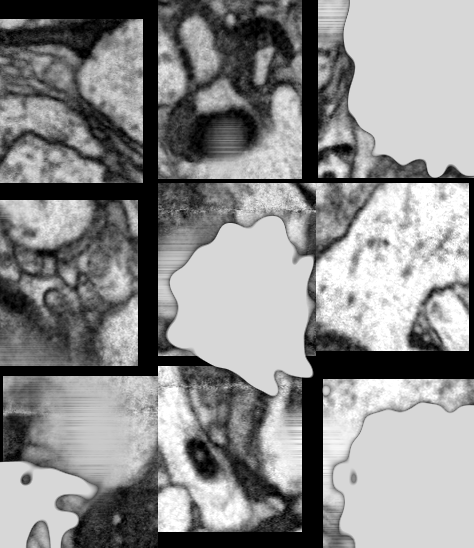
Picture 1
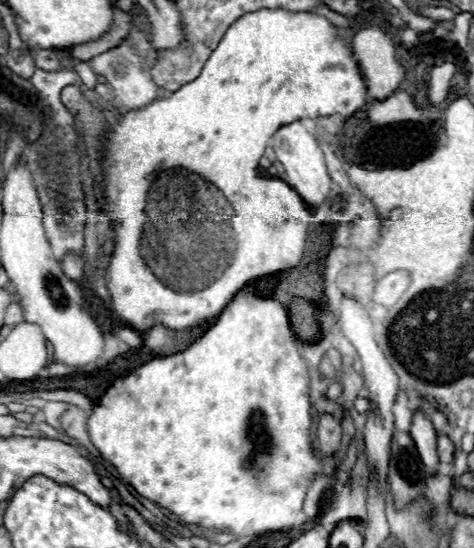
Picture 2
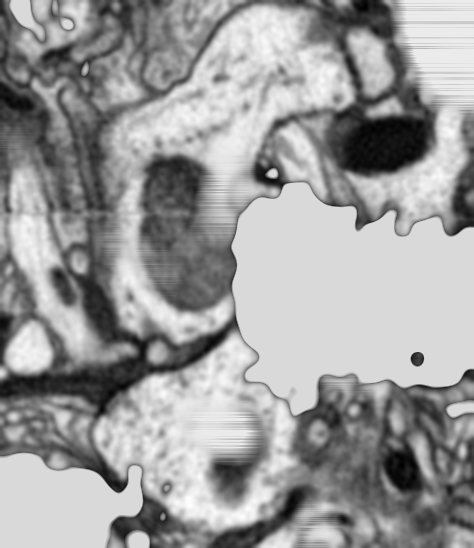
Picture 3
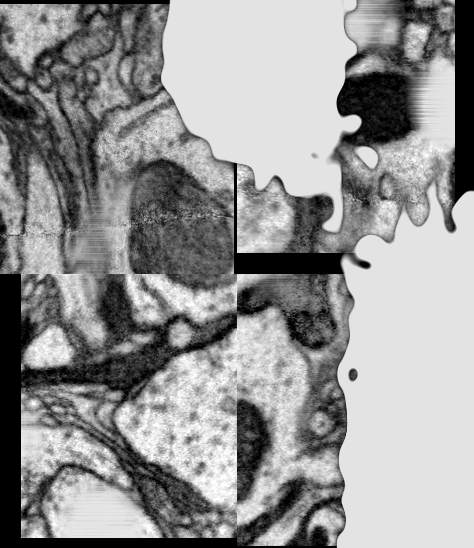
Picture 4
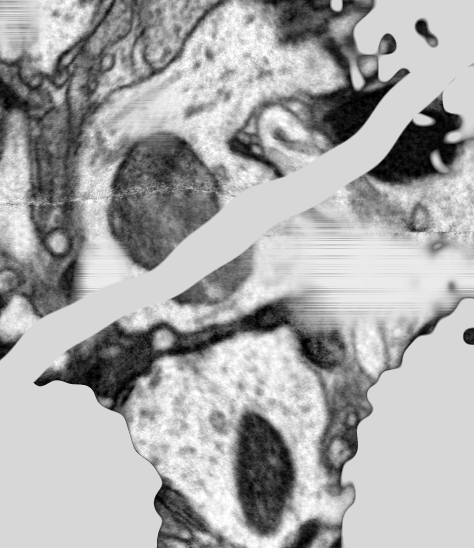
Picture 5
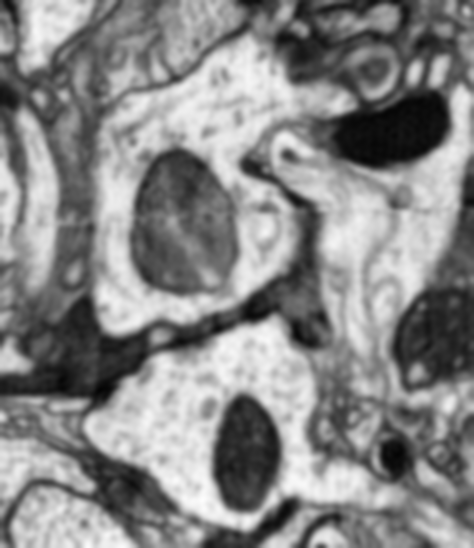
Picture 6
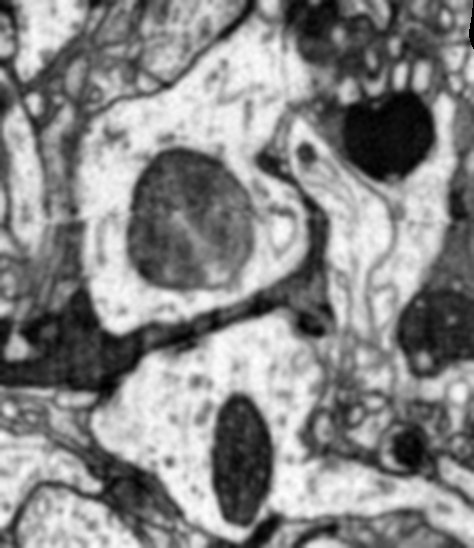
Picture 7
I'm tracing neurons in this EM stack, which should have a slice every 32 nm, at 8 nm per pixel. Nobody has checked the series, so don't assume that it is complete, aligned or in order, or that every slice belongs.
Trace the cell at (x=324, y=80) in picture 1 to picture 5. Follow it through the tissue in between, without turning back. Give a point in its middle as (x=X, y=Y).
(x=340, y=451)

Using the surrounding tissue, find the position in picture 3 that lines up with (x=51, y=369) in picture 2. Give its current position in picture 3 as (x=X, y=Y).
(x=59, y=370)

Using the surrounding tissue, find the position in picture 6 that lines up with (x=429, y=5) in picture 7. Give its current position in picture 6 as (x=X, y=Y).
(x=447, y=2)

